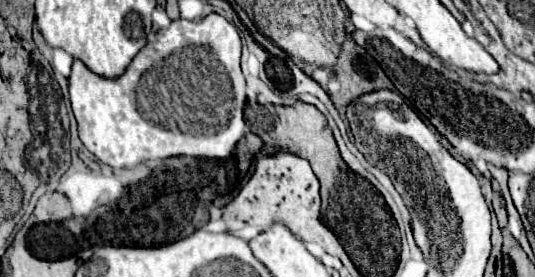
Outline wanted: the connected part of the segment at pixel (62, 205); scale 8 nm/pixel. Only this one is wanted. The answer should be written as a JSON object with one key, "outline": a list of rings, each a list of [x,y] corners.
{"outline":[[[53,192],[52,194],[41,197],[33,211],[31,223],[39,225],[39,223],[63,223],[65,219],[72,217],[72,210],[68,198],[60,192]]]}

